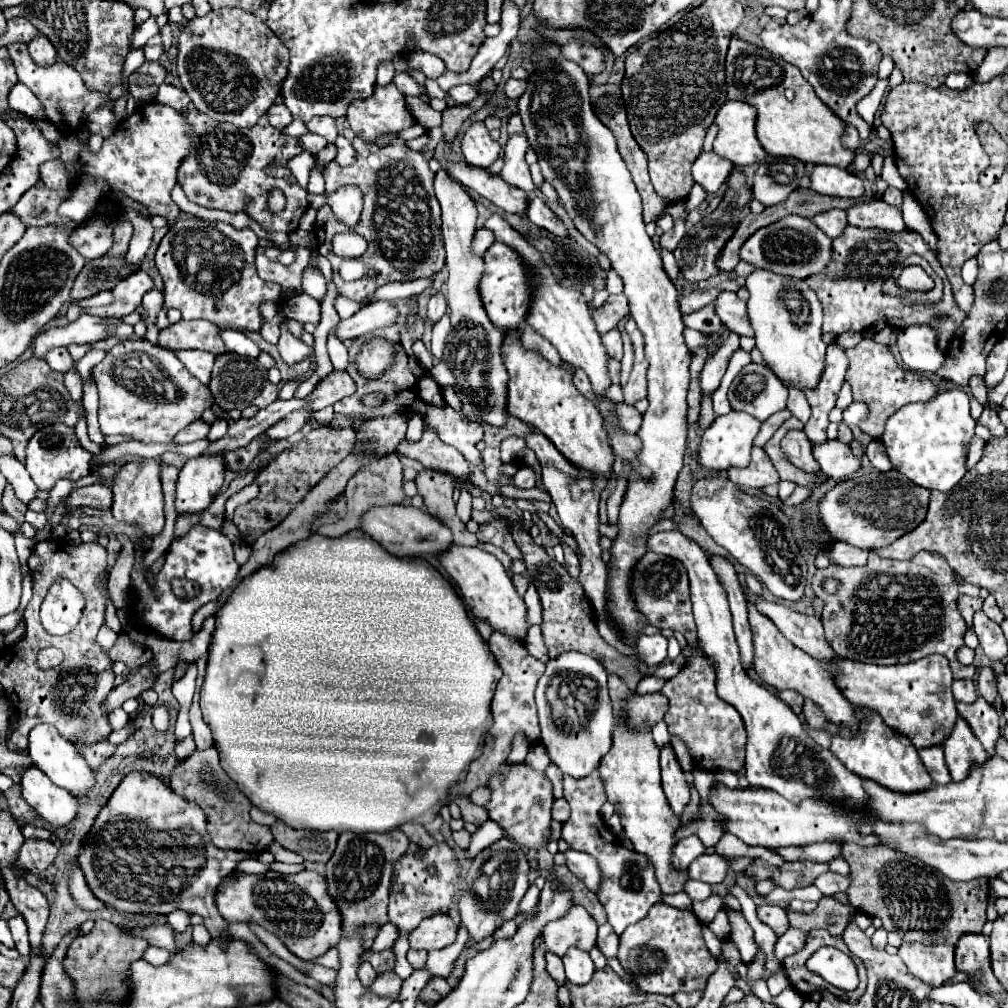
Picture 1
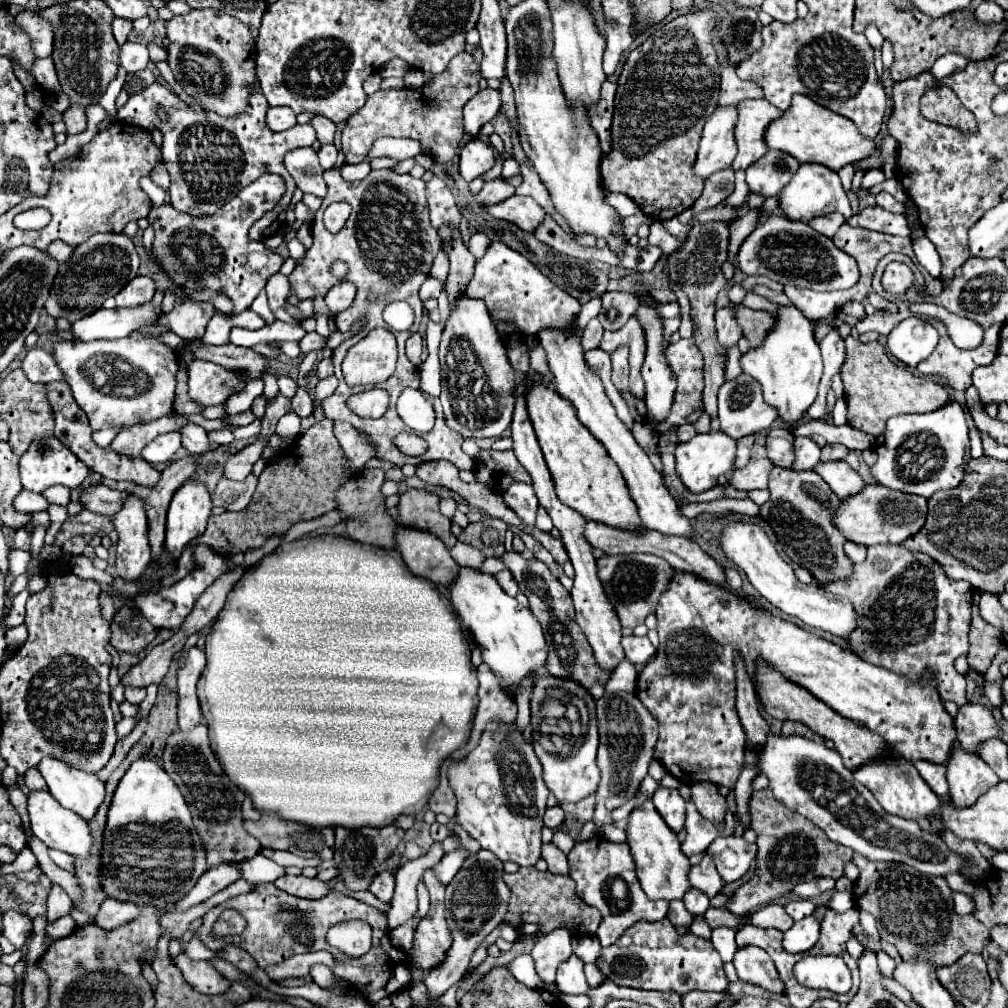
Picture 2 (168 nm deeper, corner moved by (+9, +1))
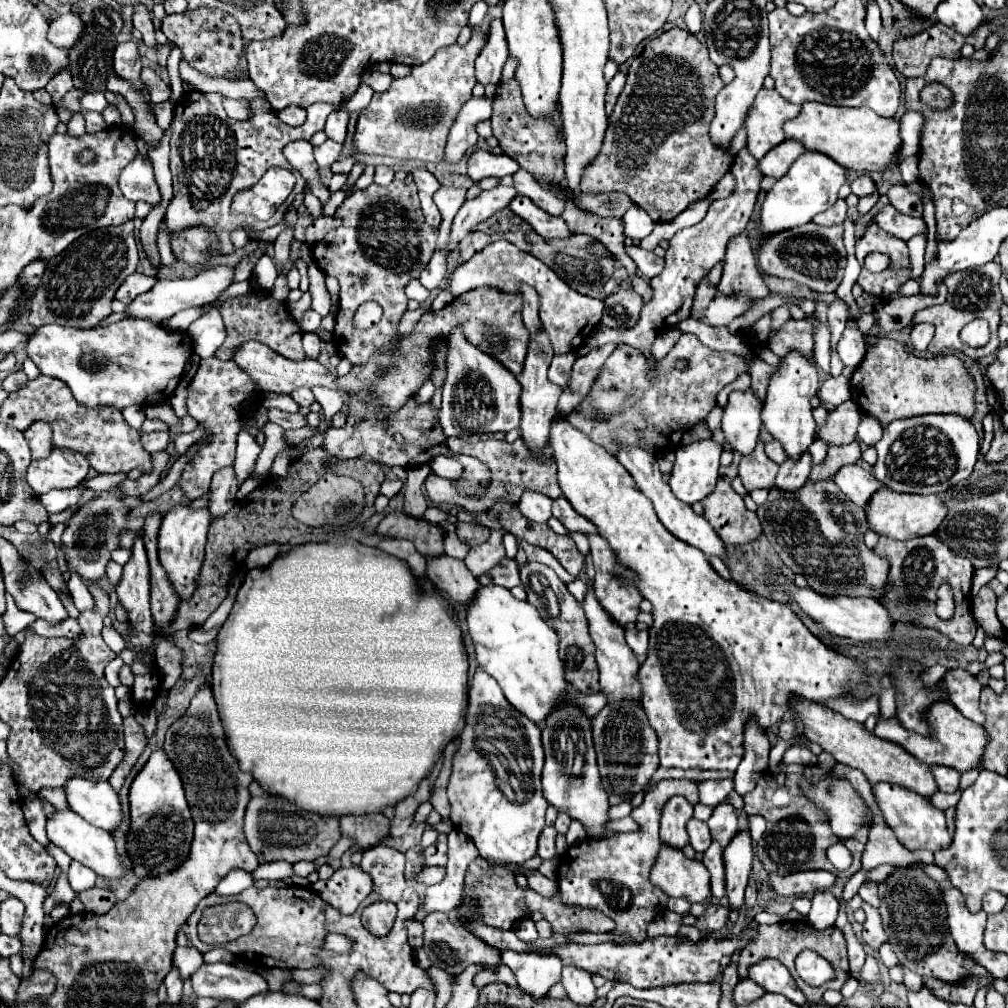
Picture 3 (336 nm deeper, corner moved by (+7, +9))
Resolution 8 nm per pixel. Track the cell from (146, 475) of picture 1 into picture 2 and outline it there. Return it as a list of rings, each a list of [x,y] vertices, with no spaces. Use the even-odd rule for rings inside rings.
[[[131,495],[123,509],[113,515],[119,533],[115,569],[123,581],[139,581],[151,563],[151,547],[147,541],[147,515],[143,501]]]

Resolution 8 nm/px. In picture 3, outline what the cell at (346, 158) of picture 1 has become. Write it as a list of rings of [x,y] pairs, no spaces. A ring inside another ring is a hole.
[[[327,139],[323,145],[315,147],[315,161],[319,163],[319,167],[331,167],[333,161],[337,161],[339,153],[341,153],[341,145]]]

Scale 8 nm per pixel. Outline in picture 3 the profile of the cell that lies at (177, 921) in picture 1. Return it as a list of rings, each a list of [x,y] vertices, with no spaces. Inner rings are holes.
[[[173,967],[173,969],[167,973],[165,985],[167,985],[167,1003],[173,1007],[173,1005],[179,1003],[181,991],[183,991],[183,979],[181,979],[177,967]]]

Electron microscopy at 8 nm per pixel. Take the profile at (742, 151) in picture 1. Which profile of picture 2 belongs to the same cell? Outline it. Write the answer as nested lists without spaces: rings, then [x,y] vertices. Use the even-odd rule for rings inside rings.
[[[745,99],[737,105],[737,109],[739,121],[735,127],[735,139],[739,153],[733,161],[733,169],[747,169],[769,151],[765,143],[765,129],[783,113],[767,99]]]

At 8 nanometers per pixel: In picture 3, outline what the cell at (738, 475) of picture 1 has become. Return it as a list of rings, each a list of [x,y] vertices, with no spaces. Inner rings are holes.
[[[757,441],[757,447],[753,453],[745,455],[739,465],[739,477],[747,491],[751,489],[771,489],[775,485],[775,475],[779,471],[779,465],[773,463],[765,451],[763,441]]]

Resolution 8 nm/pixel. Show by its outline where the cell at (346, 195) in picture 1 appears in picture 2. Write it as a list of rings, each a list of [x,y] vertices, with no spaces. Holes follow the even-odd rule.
[[[299,147],[299,151],[289,151],[283,163],[303,193],[325,197],[327,185],[323,181],[323,169],[313,147]]]

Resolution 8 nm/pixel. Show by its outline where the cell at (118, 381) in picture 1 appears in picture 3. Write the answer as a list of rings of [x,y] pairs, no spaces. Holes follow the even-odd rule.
[[[123,319],[109,327],[95,329],[71,329],[63,325],[43,325],[39,327],[31,341],[27,343],[27,355],[37,363],[43,375],[57,377],[69,385],[73,397],[83,407],[115,407],[123,411],[131,405],[151,405],[161,399],[169,399],[175,391],[183,367],[191,355],[181,333],[165,331],[165,327],[155,323],[145,323],[139,319]]]

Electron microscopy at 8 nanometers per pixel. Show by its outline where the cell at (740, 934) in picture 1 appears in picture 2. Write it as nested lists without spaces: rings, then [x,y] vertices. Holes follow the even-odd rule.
[[[743,947],[737,949],[733,965],[737,969],[737,977],[743,983],[757,985],[765,991],[783,995],[785,983],[779,979],[779,973],[771,961],[771,957],[759,947]]]

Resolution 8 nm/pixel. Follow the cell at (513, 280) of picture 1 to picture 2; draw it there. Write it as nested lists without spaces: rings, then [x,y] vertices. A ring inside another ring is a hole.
[[[501,241],[491,243],[487,253],[477,259],[467,295],[485,301],[495,321],[517,323],[517,327],[525,335],[537,335],[537,331],[543,329],[571,329],[575,325],[575,315],[581,307],[575,297],[551,283],[529,259],[509,249]]]

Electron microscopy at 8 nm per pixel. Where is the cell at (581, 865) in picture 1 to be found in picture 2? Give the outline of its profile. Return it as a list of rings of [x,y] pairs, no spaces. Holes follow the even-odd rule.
[[[553,843],[543,845],[543,859],[547,861],[551,873],[555,873],[555,875],[567,875],[569,873],[567,855],[563,851],[559,851]]]

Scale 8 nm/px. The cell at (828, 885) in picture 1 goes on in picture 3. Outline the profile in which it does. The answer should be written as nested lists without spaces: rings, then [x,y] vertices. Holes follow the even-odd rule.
[[[801,871],[797,875],[787,875],[787,877],[771,875],[769,881],[779,895],[791,897],[791,895],[805,895],[829,889],[835,883],[835,875],[829,871]]]

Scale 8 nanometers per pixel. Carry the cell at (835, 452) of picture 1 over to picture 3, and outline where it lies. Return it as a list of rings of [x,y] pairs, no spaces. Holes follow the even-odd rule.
[[[843,465],[835,473],[835,483],[859,507],[865,507],[869,497],[881,487],[881,483],[859,465]]]

